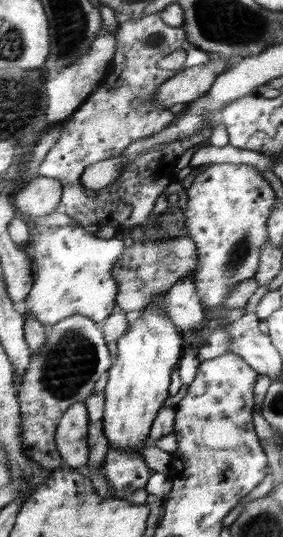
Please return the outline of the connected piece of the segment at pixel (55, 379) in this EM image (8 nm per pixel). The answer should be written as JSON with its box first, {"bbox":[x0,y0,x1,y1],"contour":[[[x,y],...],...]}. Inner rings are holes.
{"bbox":[18,314,113,469],"contour":[[[75,314],[61,319],[46,330],[45,345],[31,353],[31,363],[23,375],[18,395],[21,418],[21,444],[25,454],[41,466],[58,469],[63,459],[56,447],[56,430],[68,407],[83,402],[97,391],[97,383],[112,369],[113,357],[97,321]]]}

